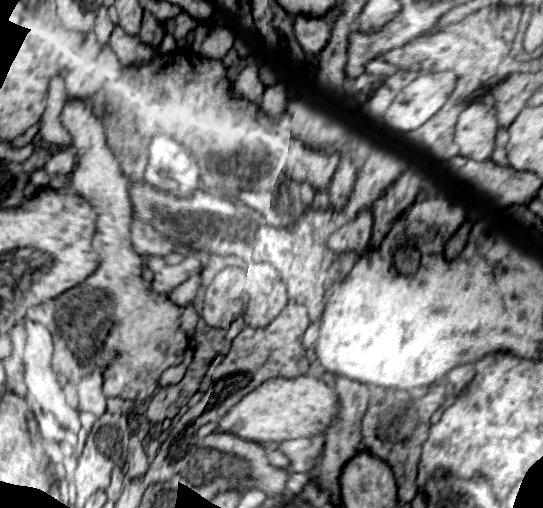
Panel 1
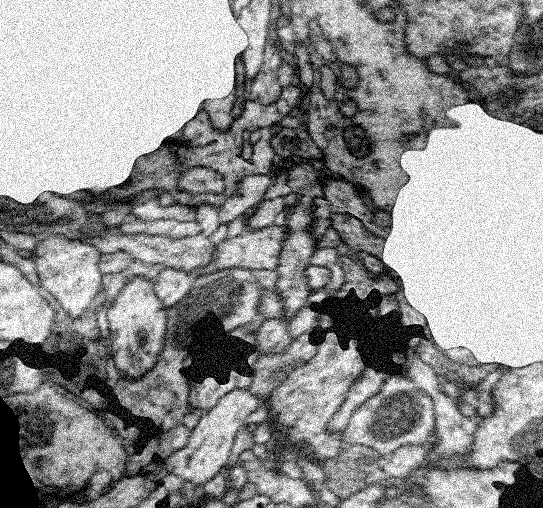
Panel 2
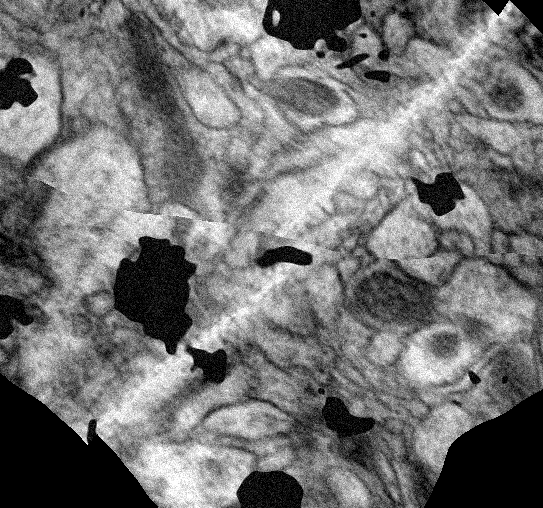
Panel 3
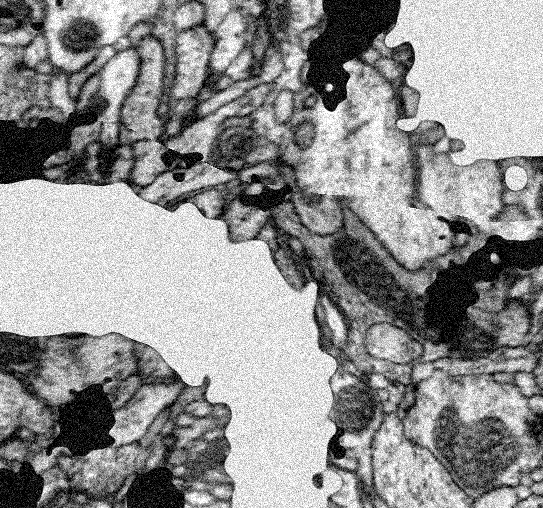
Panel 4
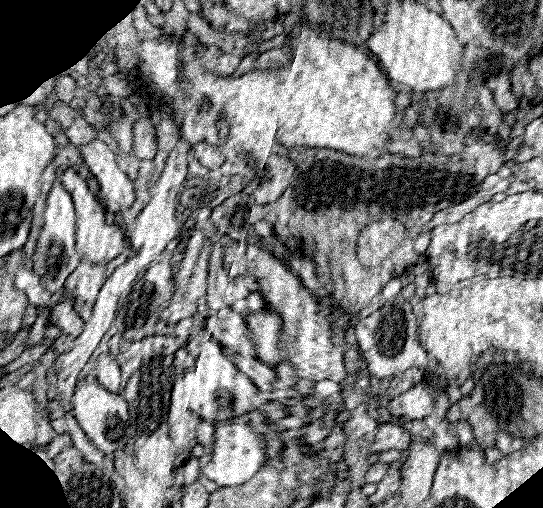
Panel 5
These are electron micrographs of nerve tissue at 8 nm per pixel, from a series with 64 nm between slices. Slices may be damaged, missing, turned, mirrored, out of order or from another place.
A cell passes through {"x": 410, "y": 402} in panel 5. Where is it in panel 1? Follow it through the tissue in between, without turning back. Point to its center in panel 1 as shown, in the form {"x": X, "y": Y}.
{"x": 62, "y": 161}

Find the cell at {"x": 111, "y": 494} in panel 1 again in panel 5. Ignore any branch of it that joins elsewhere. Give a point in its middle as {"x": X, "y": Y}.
{"x": 535, "y": 171}

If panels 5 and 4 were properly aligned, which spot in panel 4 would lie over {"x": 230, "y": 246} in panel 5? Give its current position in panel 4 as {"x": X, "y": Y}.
{"x": 288, "y": 213}

